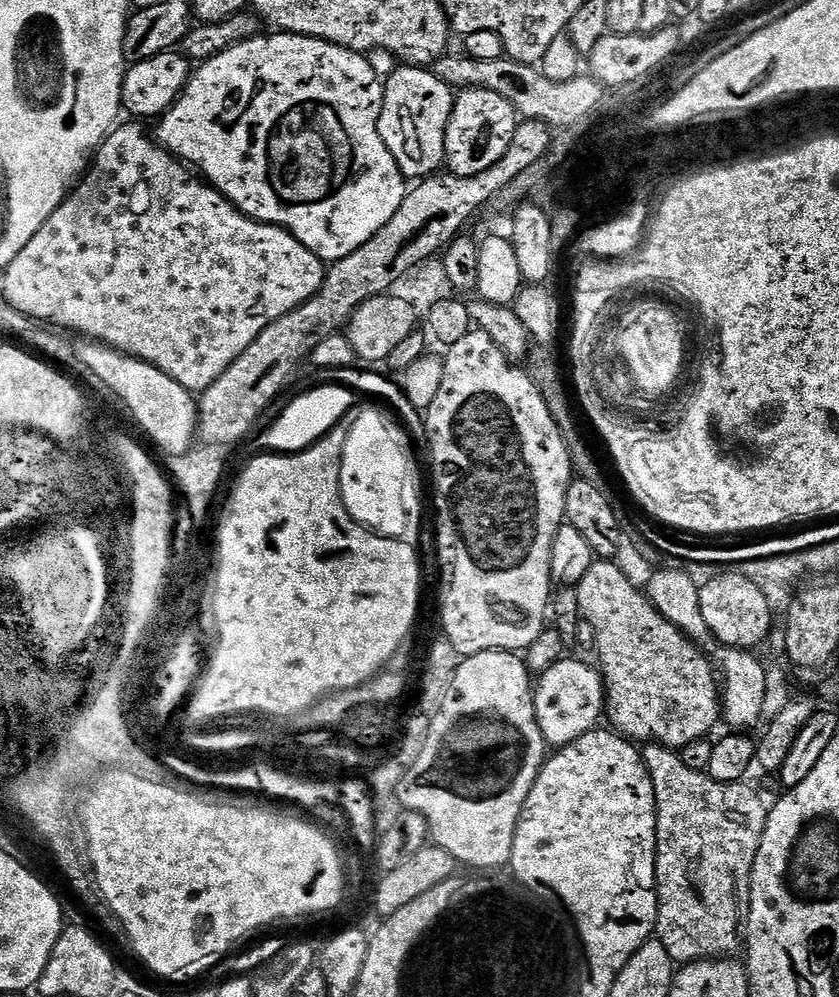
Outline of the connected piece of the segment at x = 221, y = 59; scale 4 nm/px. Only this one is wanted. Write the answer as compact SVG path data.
M279 30L273 31L271 34L273 36L263 36L263 34L251 36L248 40L232 44L226 50L222 50L222 54L218 54L214 58L203 61L203 63L193 71L192 77L189 78L188 85L184 88L184 91L181 92L180 97L174 101L171 108L169 108L163 116L159 117L157 124L160 125L157 126L156 132L154 128L154 136L162 147L172 153L175 159L195 169L203 179L207 180L212 187L218 189L218 191L220 191L220 193L222 193L222 195L240 212L245 212L251 220L260 220L264 224L277 224L279 228L286 229L294 238L298 238L298 242L302 242L302 246L309 248L310 251L312 251L315 256L320 257L321 260L325 262L335 262L342 258L346 258L350 254L354 254L354 250L358 250L358 246L370 242L370 238L374 238L374 234L378 234L378 232L390 222L394 214L398 213L398 208L402 206L403 198L410 189L408 184L404 185L404 183L406 183L406 177L404 173L401 172L398 162L394 158L394 154L390 154L386 142L382 142L382 138L380 137L380 111L382 110L382 102L384 101L384 80L382 76L376 73L376 68L368 61L371 59L369 59L367 55L352 52L349 48L343 48L342 46L331 44L325 40L319 40L313 36L299 36L293 32L282 32Z

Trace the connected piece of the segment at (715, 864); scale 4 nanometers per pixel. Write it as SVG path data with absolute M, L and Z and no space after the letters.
M649 743L642 752L644 765L654 782L654 798L656 799L656 897L658 898L658 918L655 935L660 944L666 946L666 954L677 965L693 964L695 960L715 960L733 955L736 947L742 944L742 929L745 927L750 910L750 882L754 870L754 858L758 854L758 846L762 842L762 834L766 830L769 805L748 785L748 782L723 784L708 776L707 771L690 770L686 762L682 762L679 751L665 748L663 744Z

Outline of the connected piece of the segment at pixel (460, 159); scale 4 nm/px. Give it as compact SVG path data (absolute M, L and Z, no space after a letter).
M461 89L453 99L447 124L445 167L459 177L474 177L504 156L518 125L518 115L508 100L488 89Z

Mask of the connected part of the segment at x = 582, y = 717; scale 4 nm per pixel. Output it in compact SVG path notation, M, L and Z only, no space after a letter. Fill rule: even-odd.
M559 660L550 670L539 673L534 684L538 730L542 730L545 745L559 750L570 742L593 731L606 712L604 678L595 667L580 660Z

